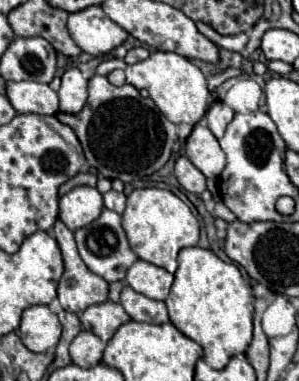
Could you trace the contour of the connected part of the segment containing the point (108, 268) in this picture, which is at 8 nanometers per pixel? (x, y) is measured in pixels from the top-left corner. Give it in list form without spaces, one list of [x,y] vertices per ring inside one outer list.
[[[107,208],[101,212],[101,216],[97,220],[93,220],[93,224],[79,228],[75,232],[75,242],[79,248],[79,256],[87,264],[87,268],[91,272],[99,274],[101,278],[105,278],[107,282],[123,280],[127,268],[137,260],[137,256],[133,254],[133,250],[129,248],[129,242],[125,238],[125,232],[121,226],[121,216]]]

